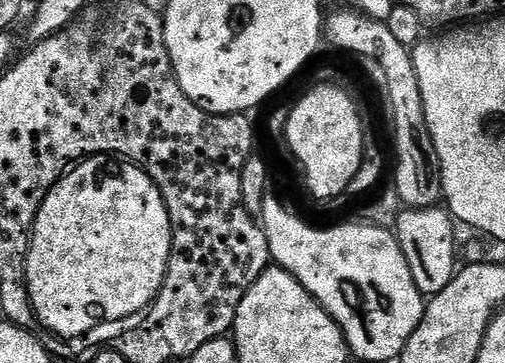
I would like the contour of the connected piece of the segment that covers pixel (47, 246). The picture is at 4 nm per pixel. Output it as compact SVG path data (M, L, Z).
M94 156L76 163L47 192L33 225L25 275L34 319L42 322L50 335L74 340L91 333L100 322L140 315L152 306L165 282L172 247L173 225L163 196L136 162Z

